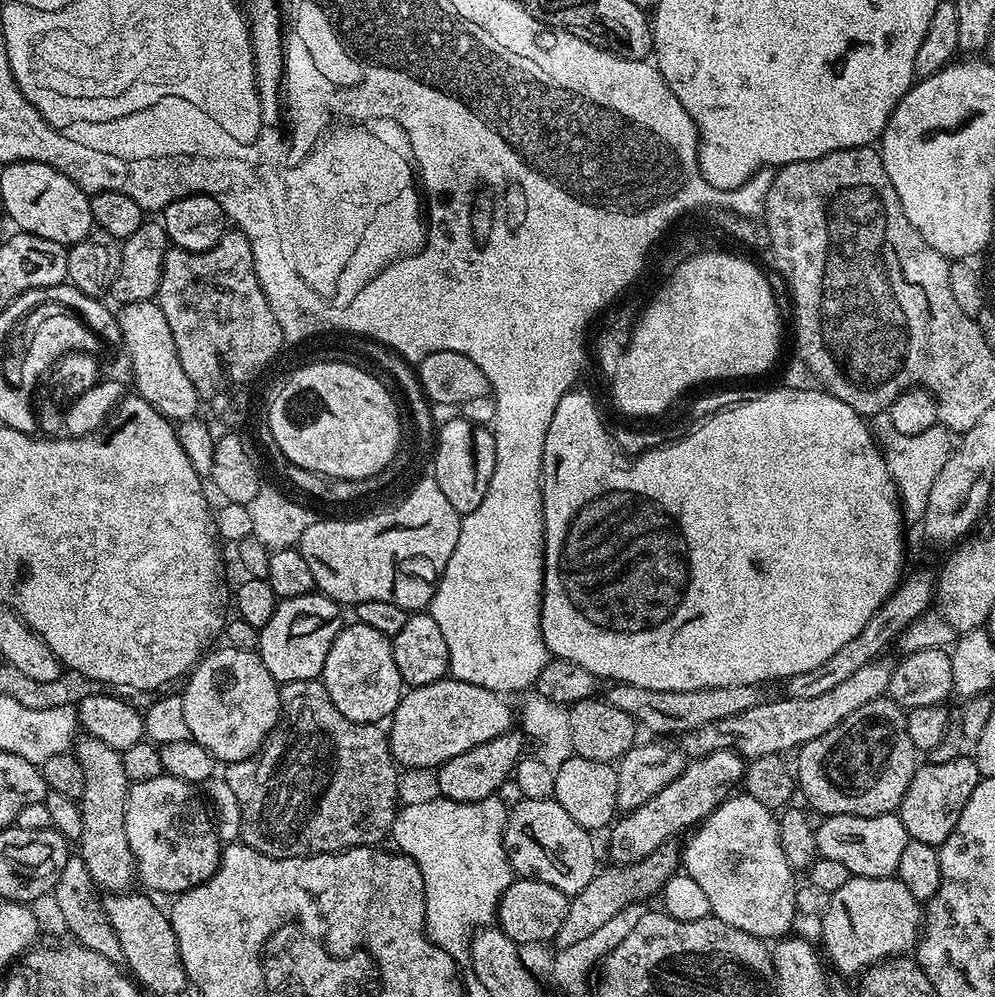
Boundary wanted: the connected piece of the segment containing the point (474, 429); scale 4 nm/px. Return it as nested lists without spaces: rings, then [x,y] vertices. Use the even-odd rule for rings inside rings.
[[[455,418],[442,423],[435,437],[434,457],[432,468],[434,479],[446,494],[450,506],[461,514],[478,510],[482,498],[486,498],[486,490],[490,486],[490,478],[496,465],[496,438],[487,427],[471,424],[469,420]]]

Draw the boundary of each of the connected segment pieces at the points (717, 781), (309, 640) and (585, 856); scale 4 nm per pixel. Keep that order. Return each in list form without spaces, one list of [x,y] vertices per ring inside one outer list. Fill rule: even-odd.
[[[726,748],[685,763],[683,772],[678,778],[674,778],[674,782],[658,790],[658,794],[654,794],[654,798],[650,798],[642,806],[623,813],[611,825],[612,837],[608,840],[608,852],[613,856],[612,860],[617,865],[638,863],[671,841],[675,832],[699,825],[718,805],[733,795],[735,788],[732,787],[735,784],[737,787],[743,781],[745,767],[745,758],[738,751]]]
[[[316,590],[277,603],[270,622],[259,629],[258,649],[260,661],[276,681],[314,680],[323,673],[326,654],[330,654],[330,646],[342,627],[340,612],[341,605]]]
[[[521,799],[520,805],[517,808],[513,807],[508,813],[508,821],[504,824],[504,848],[508,852],[508,861],[512,864],[513,873],[519,874],[521,877],[532,877],[535,880],[541,880],[542,882],[549,883],[550,886],[557,887],[569,898],[576,896],[583,889],[584,886],[592,879],[595,878],[598,873],[598,865],[596,866],[596,848],[592,845],[589,829],[578,826],[578,822],[574,822],[574,818],[570,818],[570,814],[566,814],[566,810],[562,810],[562,806],[556,804],[555,799],[549,800],[528,800]]]

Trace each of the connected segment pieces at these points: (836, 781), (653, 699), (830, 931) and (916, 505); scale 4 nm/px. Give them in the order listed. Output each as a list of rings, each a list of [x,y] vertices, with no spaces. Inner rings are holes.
[[[887,698],[859,706],[858,710],[854,710],[821,737],[801,745],[798,754],[800,757],[796,764],[794,760],[794,775],[799,791],[802,796],[804,792],[805,798],[812,803],[811,807],[824,816],[881,816],[887,812],[896,812],[906,794],[906,786],[910,786],[910,778],[914,778],[918,767],[918,753],[908,733],[908,712]]]
[[[613,683],[606,693],[610,706],[622,710],[632,720],[635,720],[641,729],[649,728],[657,732],[657,737],[670,738],[674,732],[678,734],[690,733],[695,728],[706,724],[718,723],[722,719],[741,715],[751,707],[758,706],[766,700],[765,694],[754,684],[742,686],[718,686],[717,688],[699,688],[698,690],[650,690],[646,686],[633,684]]]
[[[849,875],[846,886],[831,892],[827,900],[824,917],[820,920],[822,952],[827,963],[831,967],[833,964],[841,977],[856,978],[875,964],[903,957],[915,949],[920,939],[921,901],[916,900],[900,880],[891,876],[866,878]]]
[[[880,418],[875,421],[874,436],[882,445],[884,462],[896,484],[903,515],[907,519],[909,516],[916,522],[923,521],[926,502],[930,498],[930,486],[934,486],[934,478],[938,478],[942,466],[948,461],[950,455],[948,429],[937,426],[930,430],[922,430],[922,434],[914,434],[913,436],[898,434],[898,430],[894,430],[894,426],[887,418]]]

